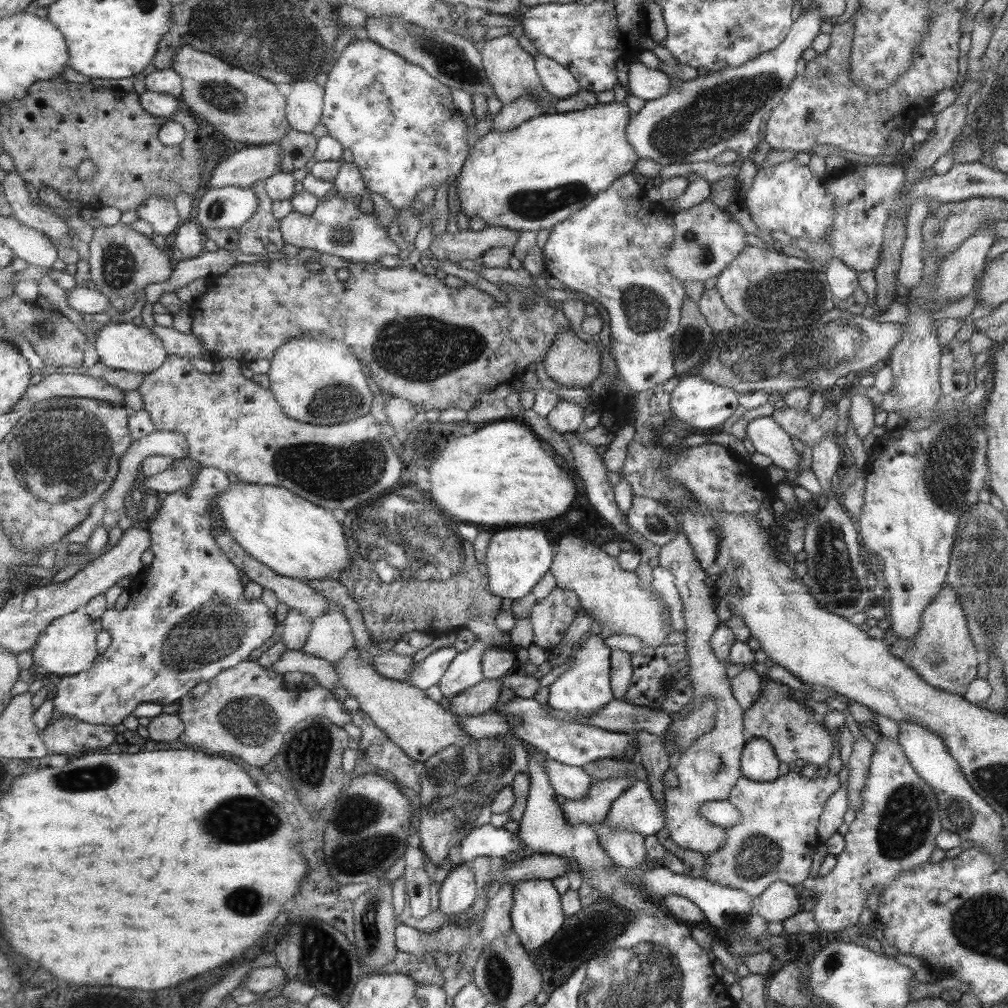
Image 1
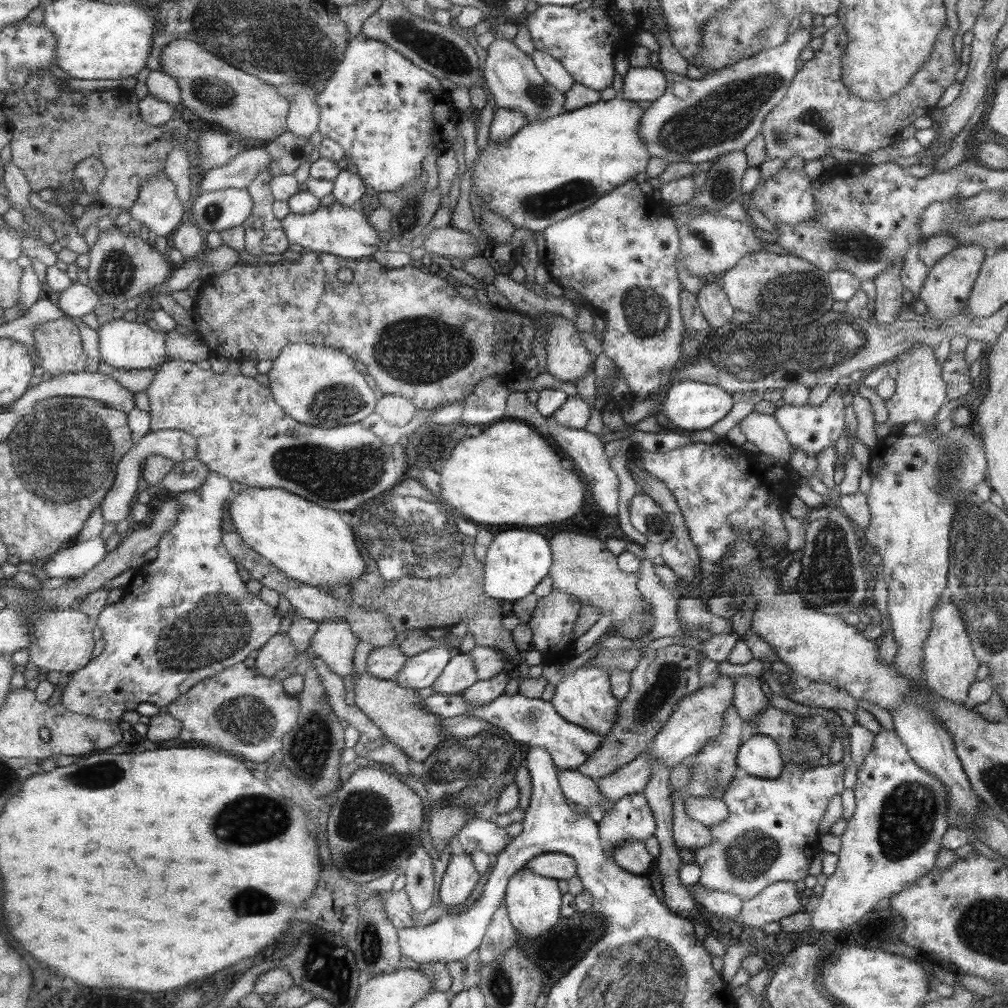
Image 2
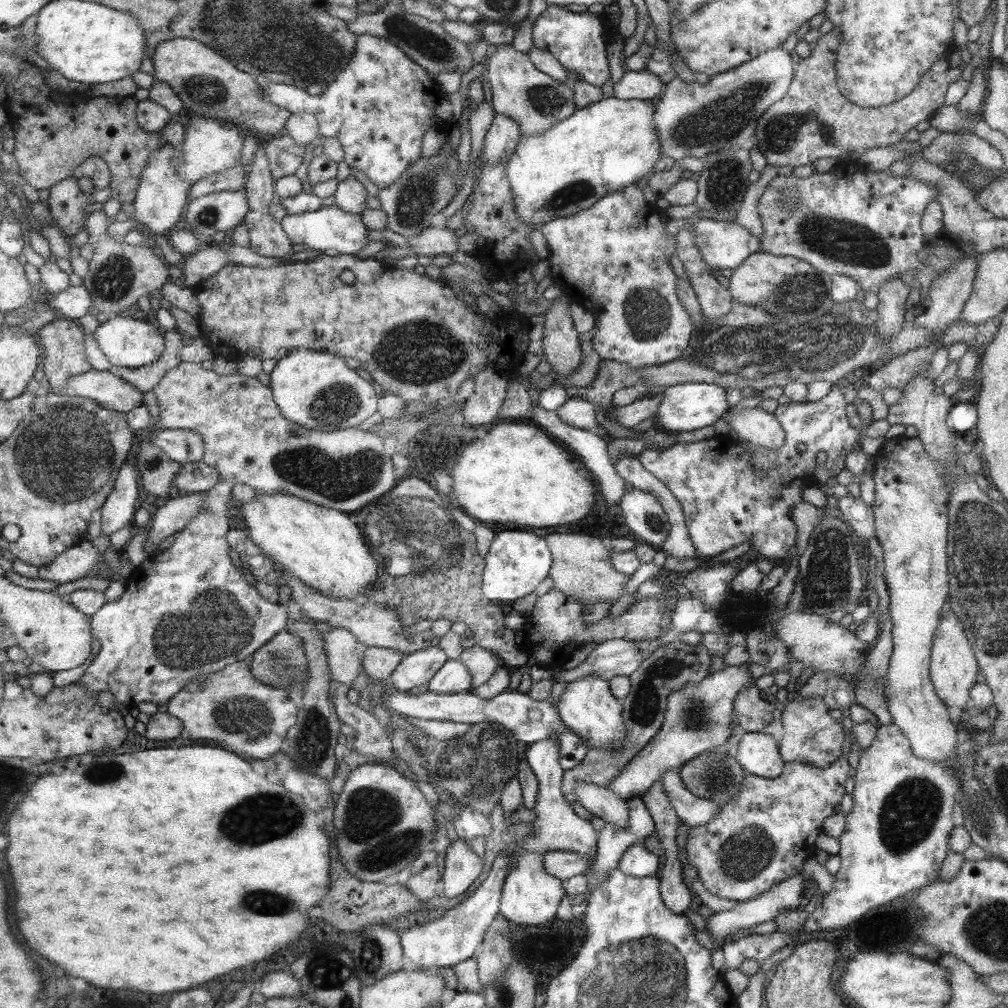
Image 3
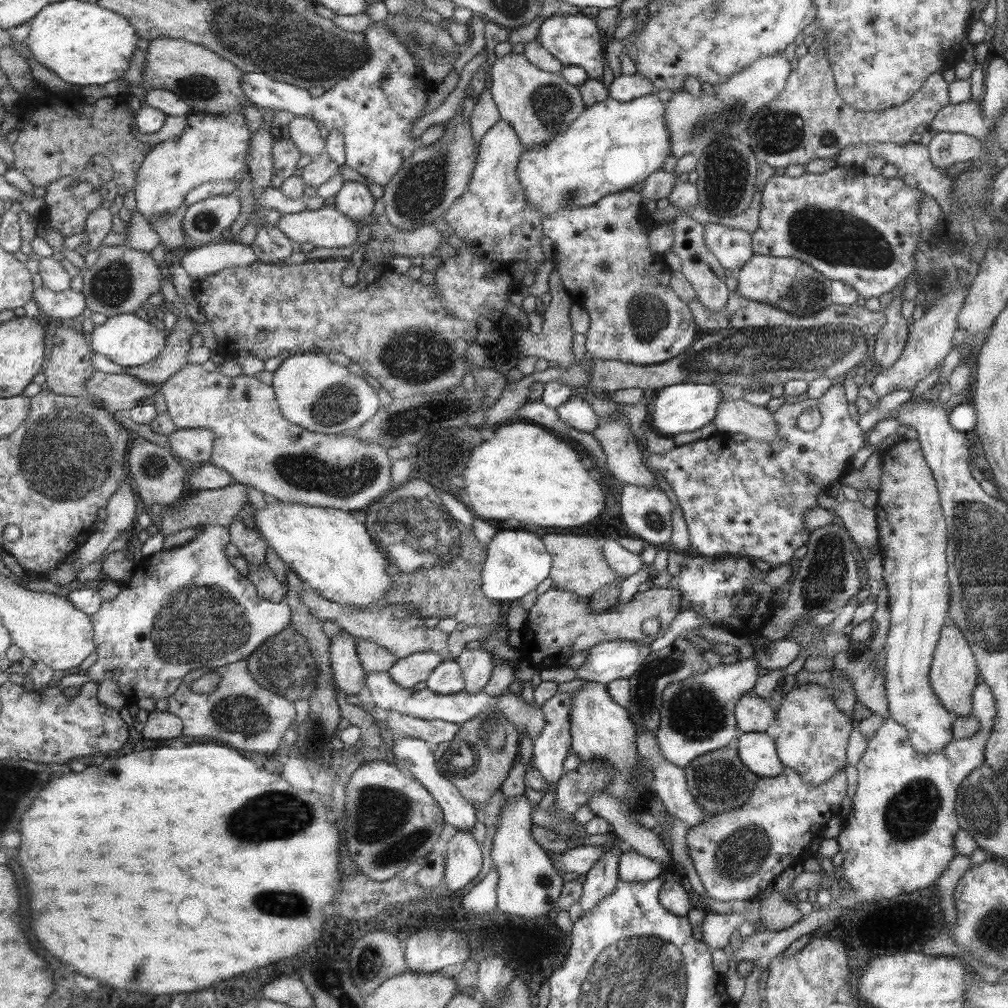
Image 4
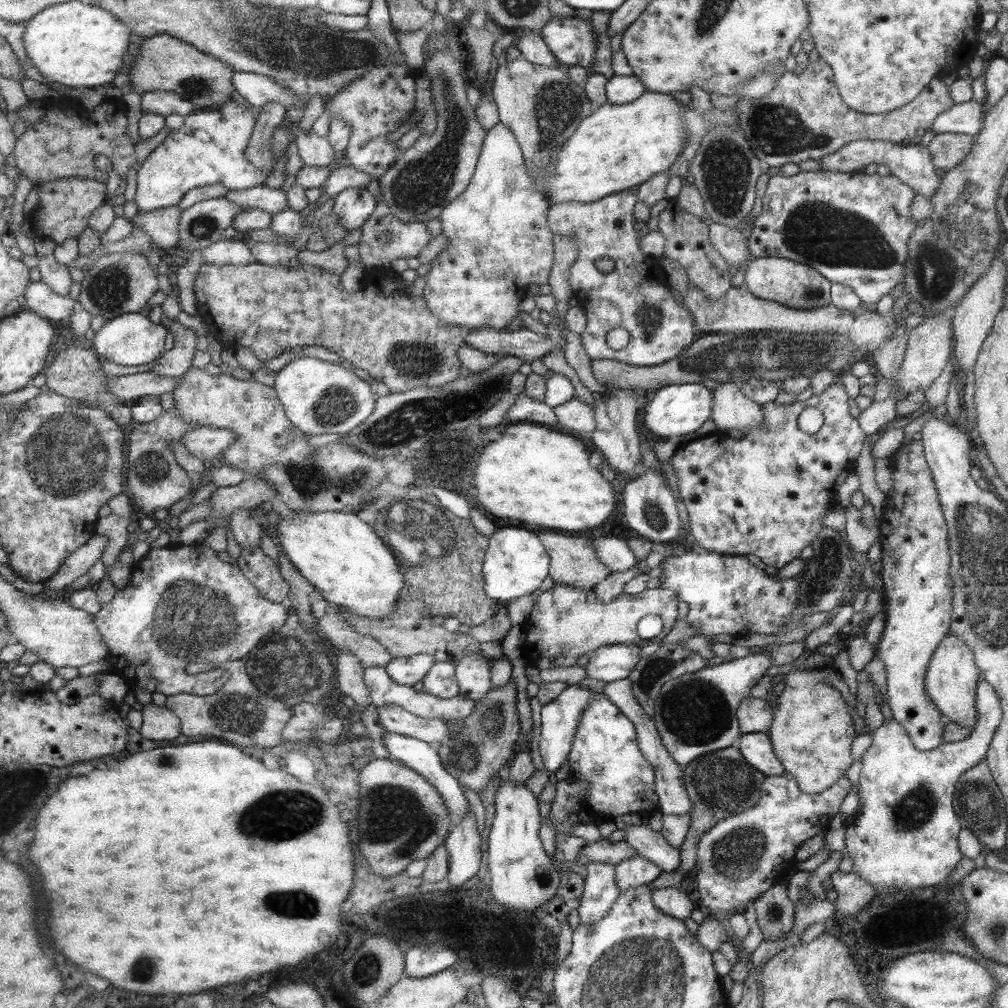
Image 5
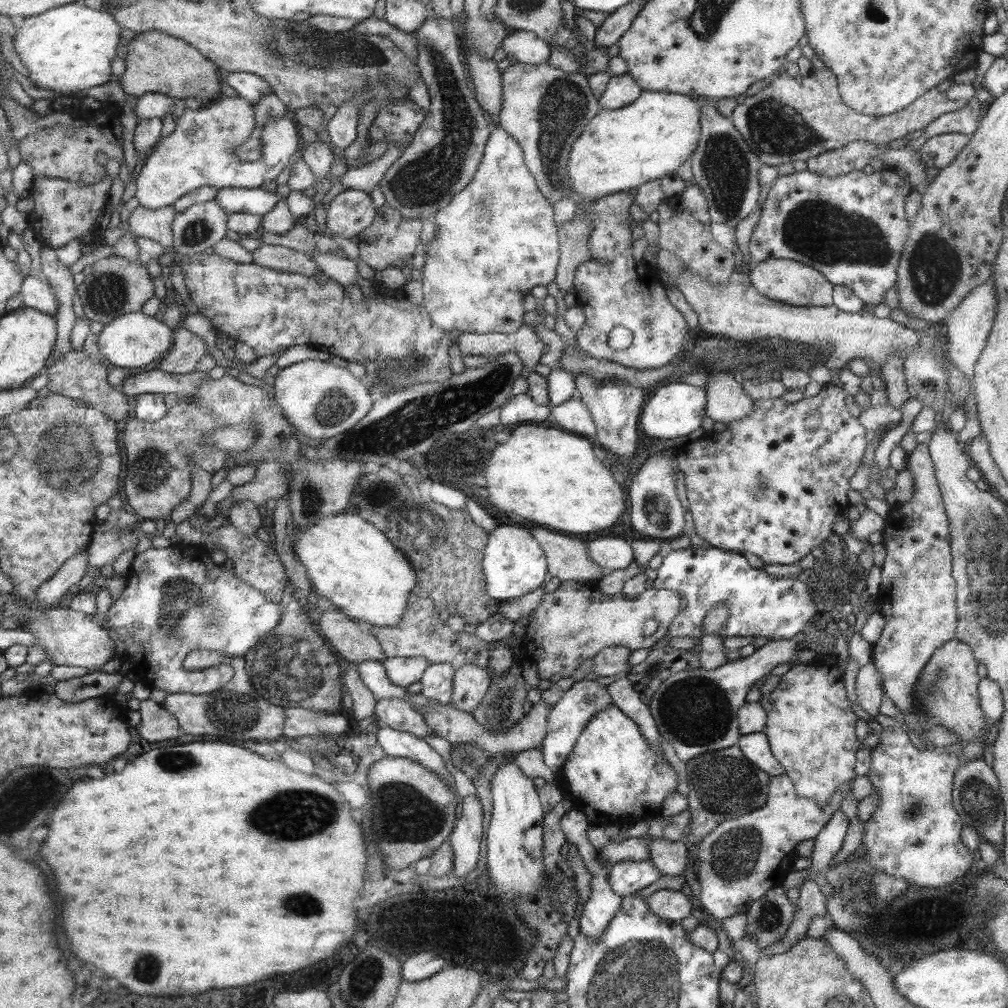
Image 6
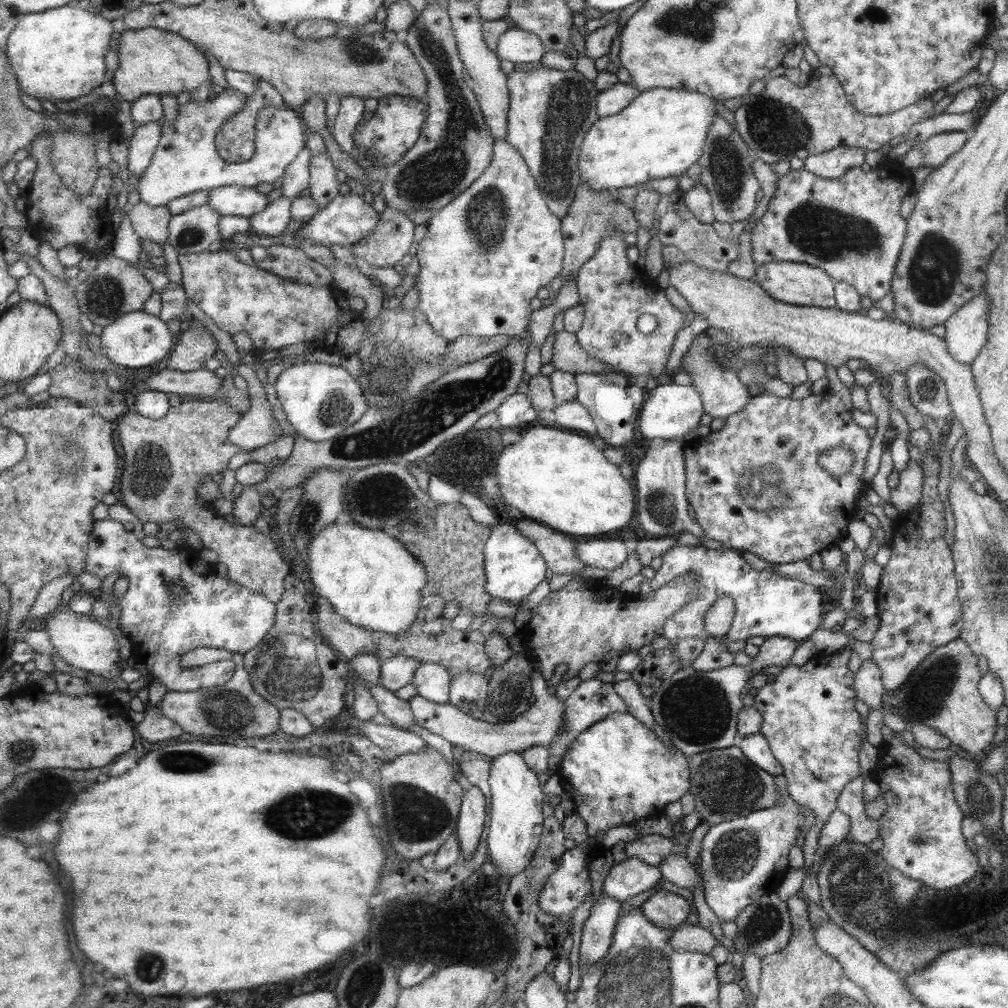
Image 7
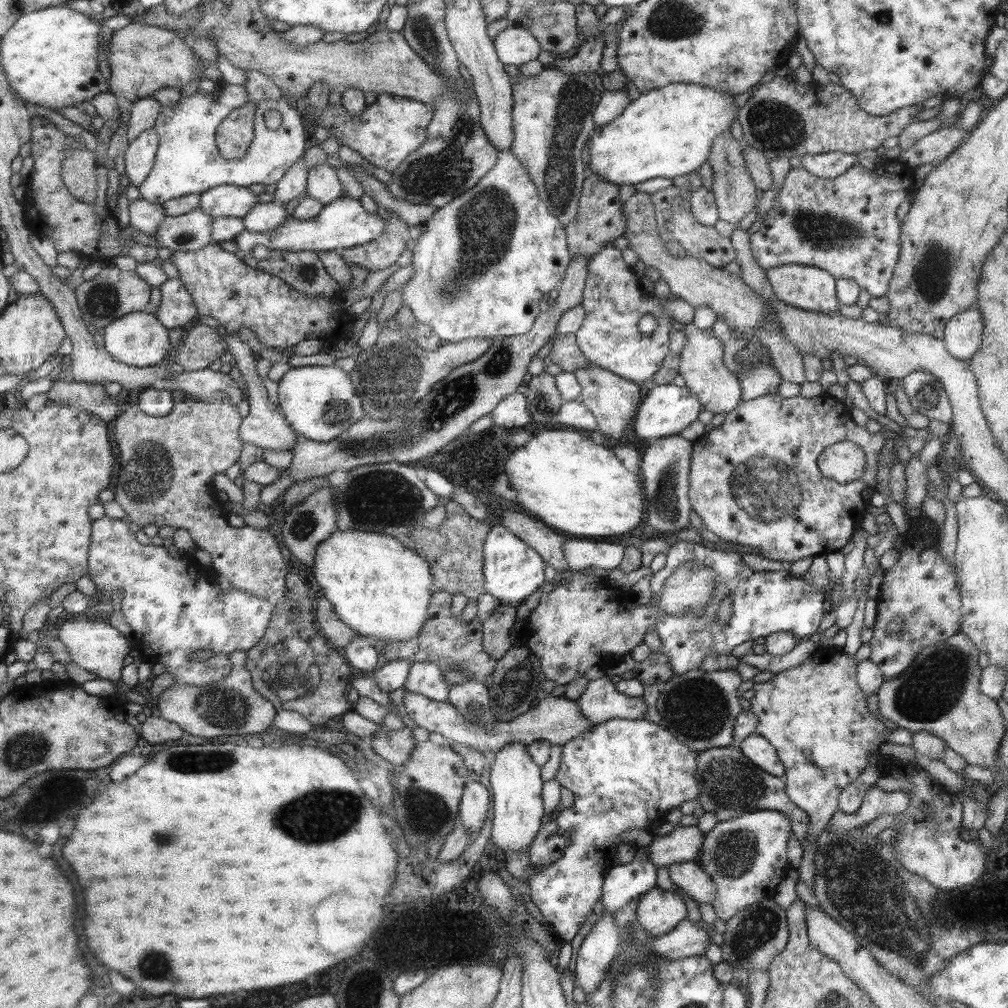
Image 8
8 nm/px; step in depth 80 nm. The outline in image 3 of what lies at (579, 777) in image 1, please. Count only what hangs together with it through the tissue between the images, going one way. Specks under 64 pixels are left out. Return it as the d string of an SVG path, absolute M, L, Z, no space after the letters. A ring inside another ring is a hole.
M578 782L575 787L577 802L592 816L600 818L605 823L612 824L618 830L628 828L628 808L626 799L605 788L594 784Z

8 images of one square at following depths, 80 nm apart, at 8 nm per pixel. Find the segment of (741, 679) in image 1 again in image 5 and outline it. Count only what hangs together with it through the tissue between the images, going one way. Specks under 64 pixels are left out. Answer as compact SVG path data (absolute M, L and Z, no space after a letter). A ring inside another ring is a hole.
M745 697L736 710L741 733L766 733L770 727L772 708L764 699Z

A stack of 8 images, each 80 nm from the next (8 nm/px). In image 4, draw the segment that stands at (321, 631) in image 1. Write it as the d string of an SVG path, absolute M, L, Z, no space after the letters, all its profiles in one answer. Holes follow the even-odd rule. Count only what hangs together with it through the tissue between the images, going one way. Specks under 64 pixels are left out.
M348 633L331 638L328 651L332 654L333 680L337 689L345 695L359 694L363 688L365 675L354 640Z

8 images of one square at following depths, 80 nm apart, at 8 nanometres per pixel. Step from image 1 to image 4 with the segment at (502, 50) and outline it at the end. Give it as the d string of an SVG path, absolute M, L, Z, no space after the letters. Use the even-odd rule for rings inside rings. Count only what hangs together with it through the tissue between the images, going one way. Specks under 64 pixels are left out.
M507 52L496 58L487 71L491 78L489 90L499 118L512 126L525 151L547 145L569 129L585 111L578 86L567 84L559 72L553 74L532 66L523 53Z

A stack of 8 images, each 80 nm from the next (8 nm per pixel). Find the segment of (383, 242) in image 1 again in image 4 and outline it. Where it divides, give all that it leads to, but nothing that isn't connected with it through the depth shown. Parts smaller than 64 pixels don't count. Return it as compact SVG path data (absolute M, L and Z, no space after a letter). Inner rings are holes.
M329 205L313 211L281 215L274 226L288 238L292 247L309 242L315 247L343 248L353 244L353 240L357 236L357 228L355 228L353 220L347 219L340 211Z

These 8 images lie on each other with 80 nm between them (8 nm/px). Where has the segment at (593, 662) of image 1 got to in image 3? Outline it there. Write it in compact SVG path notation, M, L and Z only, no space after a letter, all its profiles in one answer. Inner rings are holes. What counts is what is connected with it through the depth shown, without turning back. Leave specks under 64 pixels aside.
M594 675L567 683L563 694L557 699L556 710L560 715L560 721L583 739L587 750L591 748L619 750L622 747L626 735L623 703L612 695L607 679Z

